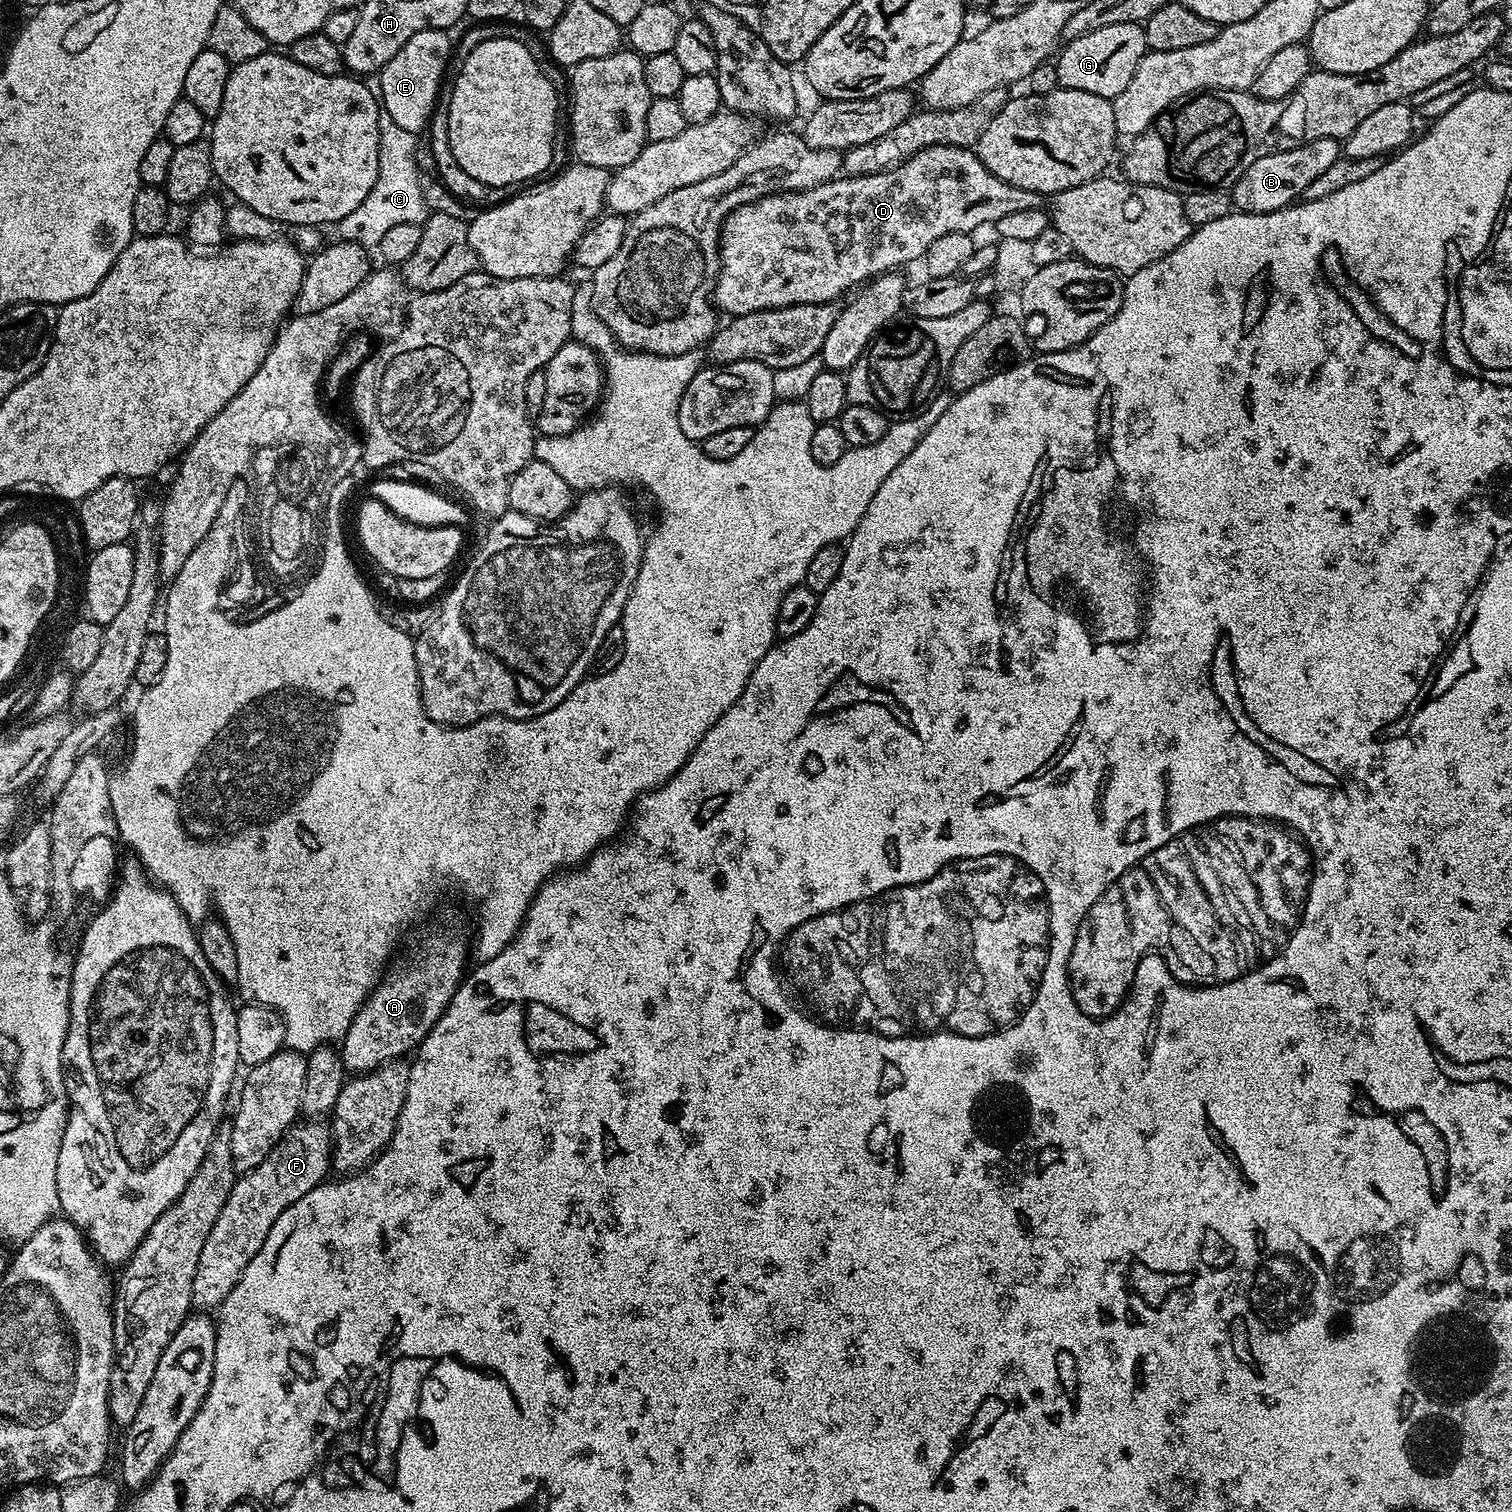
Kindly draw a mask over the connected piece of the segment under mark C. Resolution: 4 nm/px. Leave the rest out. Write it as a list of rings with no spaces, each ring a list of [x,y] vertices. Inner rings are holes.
[[[381,111],[378,118],[378,130],[380,131],[380,149],[378,150],[378,178],[374,182],[374,190],[351,214],[346,214],[334,225],[335,235],[341,240],[349,240],[360,244],[369,250],[375,249],[382,242],[382,237],[393,226],[399,226],[406,222],[414,222],[423,225],[430,213],[426,206],[426,198],[422,198],[422,182],[420,174],[421,165],[416,165],[416,140],[417,133],[410,130],[402,130],[390,114]]]

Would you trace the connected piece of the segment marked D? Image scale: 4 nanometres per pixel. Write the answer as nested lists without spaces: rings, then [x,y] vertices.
[[[945,144],[923,148],[918,154],[914,154],[906,162],[902,162],[896,168],[891,168],[888,172],[879,172],[869,176],[844,174],[837,179],[827,180],[824,184],[807,188],[805,192],[777,192],[771,196],[763,196],[760,200],[754,200],[750,204],[736,208],[724,220],[719,242],[722,271],[716,282],[714,304],[717,309],[723,310],[725,308],[729,317],[750,314],[767,308],[785,308],[791,304],[831,304],[839,301],[838,298],[843,292],[849,291],[848,293],[851,293],[865,282],[880,276],[881,273],[903,269],[903,264],[908,264],[911,260],[919,261],[930,250],[930,246],[934,246],[934,242],[938,242],[938,238],[942,238],[942,234],[958,234],[959,232],[972,234],[975,233],[975,228],[980,228],[983,224],[995,226],[998,218],[1006,218],[1006,214],[1014,214],[1018,210],[1039,208],[1041,204],[1042,196],[1040,194],[1019,189],[1018,186],[1012,186],[992,174],[972,148],[958,148]]]

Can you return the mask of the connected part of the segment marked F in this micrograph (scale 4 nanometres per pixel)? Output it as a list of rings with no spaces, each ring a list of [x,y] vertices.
[[[308,1118],[303,1122],[293,1124],[261,1164],[237,1175],[230,1198],[226,1198],[226,1206],[222,1206],[222,1214],[218,1214],[218,1222],[214,1222],[202,1246],[198,1270],[194,1270],[192,1303],[197,1309],[219,1309],[226,1294],[242,1278],[250,1258],[262,1250],[262,1242],[266,1242],[266,1234],[270,1234],[270,1226],[278,1222],[282,1210],[325,1183],[332,1168],[332,1133],[329,1125],[319,1119]]]

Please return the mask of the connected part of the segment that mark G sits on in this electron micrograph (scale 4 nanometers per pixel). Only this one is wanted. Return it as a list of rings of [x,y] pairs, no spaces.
[[[1140,24],[1102,26],[1102,30],[1090,30],[1090,34],[1069,40],[1059,49],[1060,57],[1058,52],[1054,60],[1058,82],[1061,88],[1082,90],[1113,101],[1122,90],[1126,90],[1130,78],[1134,78],[1134,70],[1138,70],[1138,62],[1147,51],[1145,29]]]

